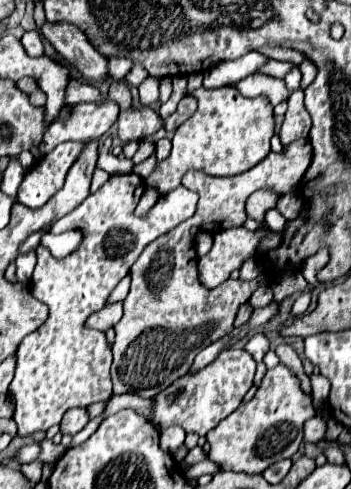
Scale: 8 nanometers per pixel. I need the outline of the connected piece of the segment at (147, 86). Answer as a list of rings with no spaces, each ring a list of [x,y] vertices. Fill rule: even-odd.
[[[148,76],[139,86],[139,96],[142,105],[149,105],[159,100],[159,85],[162,78]]]

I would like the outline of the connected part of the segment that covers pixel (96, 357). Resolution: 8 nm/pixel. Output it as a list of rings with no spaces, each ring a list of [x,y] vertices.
[[[136,173],[110,177],[96,193],[88,195],[74,211],[52,225],[52,233],[82,233],[82,243],[68,257],[54,258],[42,245],[36,249],[38,263],[30,291],[48,305],[50,317],[16,351],[16,375],[10,383],[10,393],[16,399],[14,421],[18,425],[18,437],[26,439],[36,431],[58,425],[72,407],[86,407],[110,399],[112,351],[108,351],[104,333],[88,329],[86,319],[104,307],[108,295],[126,277],[144,247],[192,217],[198,201],[196,193],[178,187],[162,195],[146,217],[136,217],[134,209],[142,193],[144,181]]]

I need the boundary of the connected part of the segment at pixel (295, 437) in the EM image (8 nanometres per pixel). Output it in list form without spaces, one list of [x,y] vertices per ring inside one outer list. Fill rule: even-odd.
[[[282,363],[268,369],[254,399],[242,403],[234,413],[222,419],[208,435],[210,453],[208,459],[220,467],[220,471],[262,473],[276,461],[290,459],[302,439],[304,423],[316,415],[312,397],[300,389],[298,377]]]

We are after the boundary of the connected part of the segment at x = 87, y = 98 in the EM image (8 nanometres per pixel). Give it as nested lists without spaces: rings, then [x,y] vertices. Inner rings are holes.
[[[75,78],[70,79],[65,91],[66,103],[72,105],[80,102],[100,102],[101,100],[102,93],[96,90],[95,86],[80,83]]]

